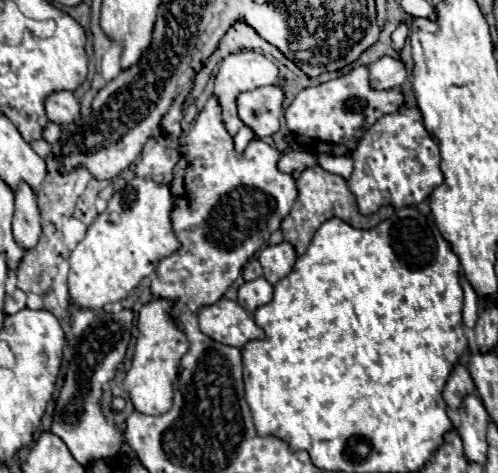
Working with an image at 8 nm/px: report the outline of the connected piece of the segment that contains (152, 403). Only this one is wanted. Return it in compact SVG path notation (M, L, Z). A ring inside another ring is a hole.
M154 298L144 304L138 314L138 340L134 350L132 368L124 378L124 388L128 390L138 412L144 414L164 414L174 402L174 380L178 376L180 358L188 352L188 340L184 332L174 324L170 316L172 302L164 298Z

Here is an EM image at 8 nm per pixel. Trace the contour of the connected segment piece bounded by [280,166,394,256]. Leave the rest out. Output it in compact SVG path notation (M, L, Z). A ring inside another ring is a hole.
M320 166L306 168L298 176L296 182L298 182L298 198L296 198L296 202L292 206L292 212L282 220L280 230L284 234L284 240L294 246L294 250L296 250L298 256L302 256L302 252L306 252L306 248L308 248L314 232L320 228L320 224L324 224L332 216L348 222L354 228L372 228L372 226L380 224L382 220L386 220L386 218L390 218L394 214L392 206L382 206L378 212L374 212L370 216L360 214L356 198L352 194L352 190L348 188L348 182L342 176L330 174L324 168L320 168Z

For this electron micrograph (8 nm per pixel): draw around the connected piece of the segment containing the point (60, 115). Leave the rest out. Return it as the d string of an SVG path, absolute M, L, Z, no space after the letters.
M66 90L54 92L52 96L48 96L44 106L46 106L48 120L54 124L68 126L80 118L80 104L72 92L66 92Z

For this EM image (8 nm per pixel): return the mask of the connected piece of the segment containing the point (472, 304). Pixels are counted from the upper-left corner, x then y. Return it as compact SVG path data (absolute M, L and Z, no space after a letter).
M462 276L460 278L462 282L462 288L464 288L464 310L462 310L462 320L464 320L464 326L468 328L474 328L476 320L478 320L478 296L476 292L472 290L470 282Z

